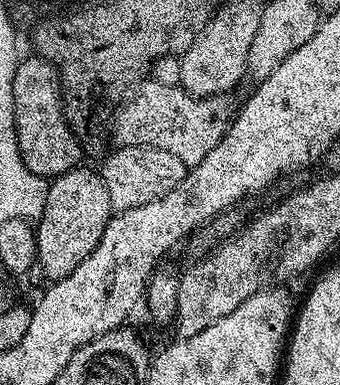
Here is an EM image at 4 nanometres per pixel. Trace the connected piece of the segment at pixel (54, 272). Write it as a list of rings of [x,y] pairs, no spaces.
[[[80,166],[54,177],[35,228],[38,271],[43,271],[51,282],[73,274],[73,270],[97,250],[97,242],[101,242],[101,234],[105,234],[105,226],[112,215],[109,190],[105,190],[105,182],[98,171],[90,172],[87,166]]]

